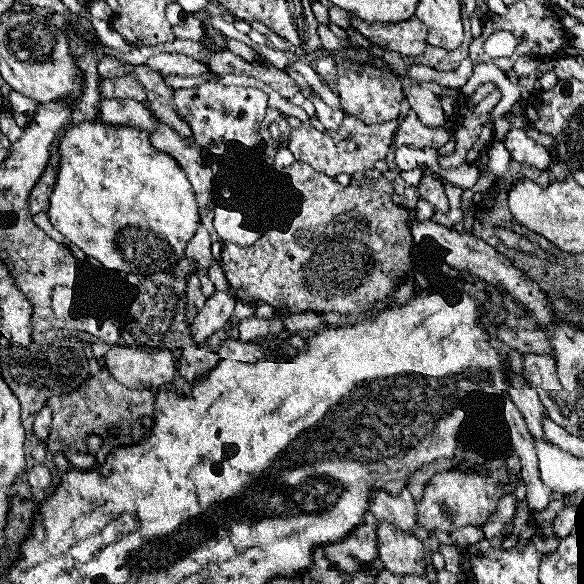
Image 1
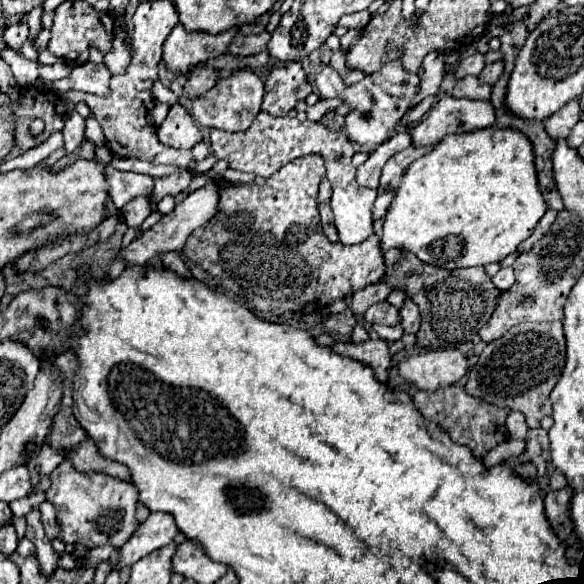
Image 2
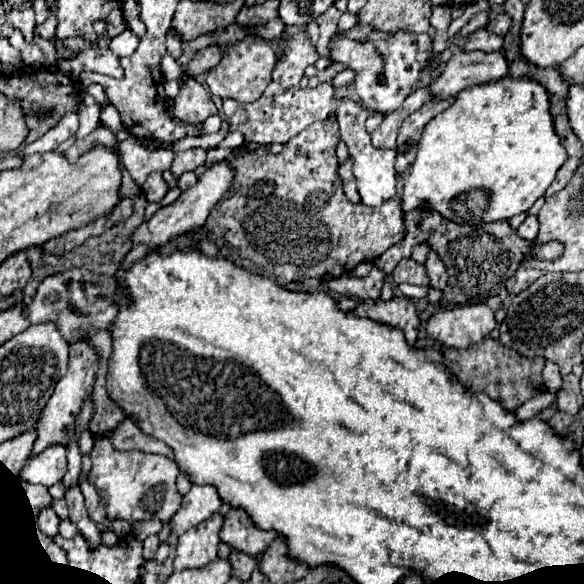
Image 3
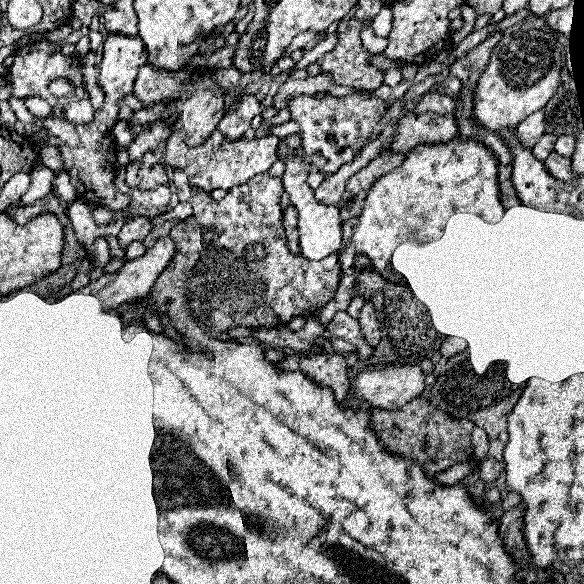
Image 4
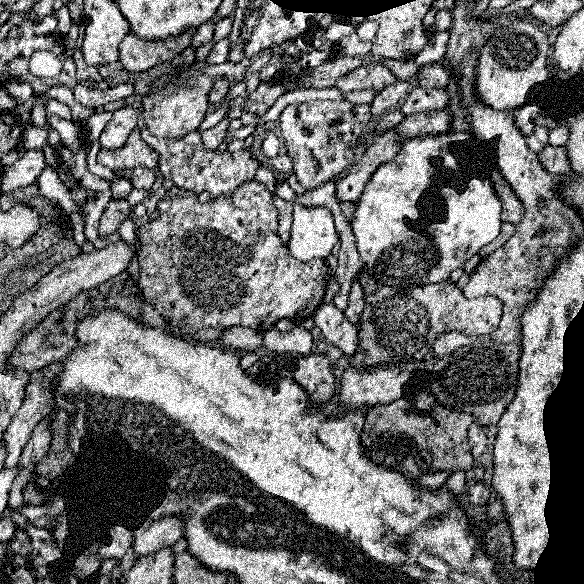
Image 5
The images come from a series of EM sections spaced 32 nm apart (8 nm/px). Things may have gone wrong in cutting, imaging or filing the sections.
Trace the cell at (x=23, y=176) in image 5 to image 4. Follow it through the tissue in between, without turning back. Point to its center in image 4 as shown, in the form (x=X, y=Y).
(x=42, y=180)

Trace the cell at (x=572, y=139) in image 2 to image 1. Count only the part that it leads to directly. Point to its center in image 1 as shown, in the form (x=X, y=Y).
(x=9, y=128)

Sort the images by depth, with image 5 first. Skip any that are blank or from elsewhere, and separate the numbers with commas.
5, 1, 4, 3, 2

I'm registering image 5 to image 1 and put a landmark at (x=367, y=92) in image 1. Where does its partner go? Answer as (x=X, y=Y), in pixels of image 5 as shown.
(x=178, y=109)

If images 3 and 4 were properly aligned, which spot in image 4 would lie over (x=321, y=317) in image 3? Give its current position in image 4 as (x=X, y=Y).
(x=252, y=368)

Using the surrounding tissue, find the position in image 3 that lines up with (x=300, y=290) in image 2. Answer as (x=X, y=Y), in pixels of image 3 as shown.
(x=325, y=256)

